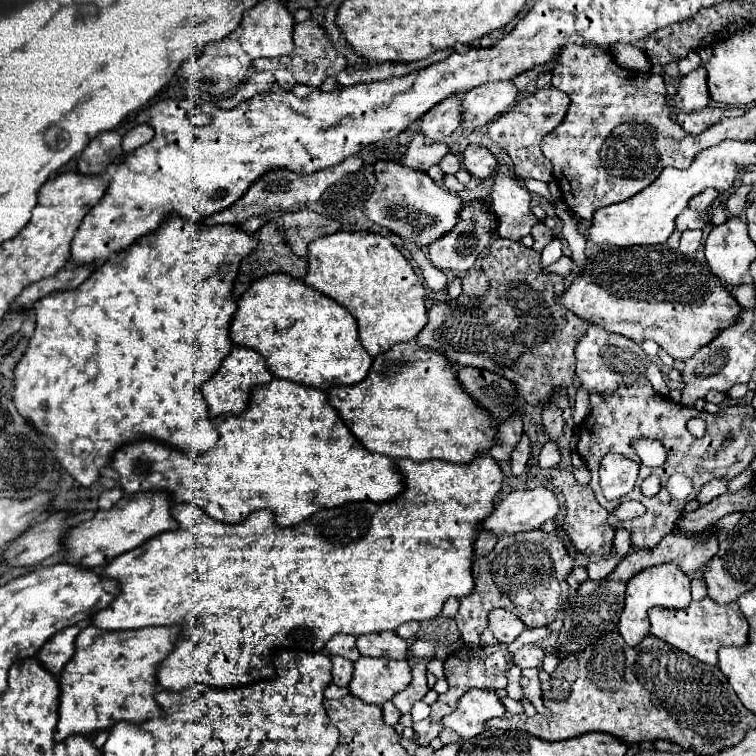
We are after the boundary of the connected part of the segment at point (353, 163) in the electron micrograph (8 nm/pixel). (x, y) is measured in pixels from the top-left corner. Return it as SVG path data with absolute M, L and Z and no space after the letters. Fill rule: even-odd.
M346 157L342 163L334 165L334 167L326 167L322 171L316 171L316 173L310 173L310 175L298 175L290 169L270 169L266 171L258 181L254 181L250 185L250 189L246 191L246 195L232 207L216 213L216 215L210 215L206 217L206 225L218 225L218 223L230 223L230 225L242 225L246 219L254 217L254 215L266 215L266 213L272 213L272 211L288 211L292 209L294 205L298 203L310 203L310 201L318 201L322 197L322 193L332 185L336 183L338 179L342 179L344 175L348 173L354 173L362 167L362 159L360 157Z

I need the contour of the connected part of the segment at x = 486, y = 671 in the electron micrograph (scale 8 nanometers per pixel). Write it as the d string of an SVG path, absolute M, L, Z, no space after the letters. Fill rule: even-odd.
M498 643L498 645L478 645L478 647L468 647L464 645L462 649L454 651L448 655L448 659L444 661L444 673L446 673L446 681L450 685L450 689L444 693L444 695L438 695L436 703L430 705L430 715L418 723L414 723L414 731L418 733L418 743L420 745L428 745L434 737L438 737L438 733L442 731L442 717L452 713L456 709L456 703L458 699L472 687L478 687L478 689L502 689L508 685L508 679L506 679L506 671L514 667L514 659L508 651L506 645Z

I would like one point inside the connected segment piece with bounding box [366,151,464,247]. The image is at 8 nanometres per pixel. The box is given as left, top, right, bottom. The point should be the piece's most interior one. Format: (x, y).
(408, 202)

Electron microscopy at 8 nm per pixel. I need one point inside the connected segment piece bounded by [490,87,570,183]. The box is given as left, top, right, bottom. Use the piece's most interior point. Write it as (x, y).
(519, 131)

